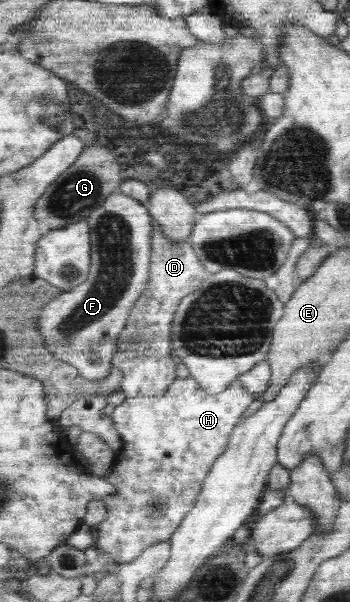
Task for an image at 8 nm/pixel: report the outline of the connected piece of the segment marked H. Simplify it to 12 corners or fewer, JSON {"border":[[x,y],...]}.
{"border":[[255,396],[130,397],[96,549],[126,564],[193,511]]}

